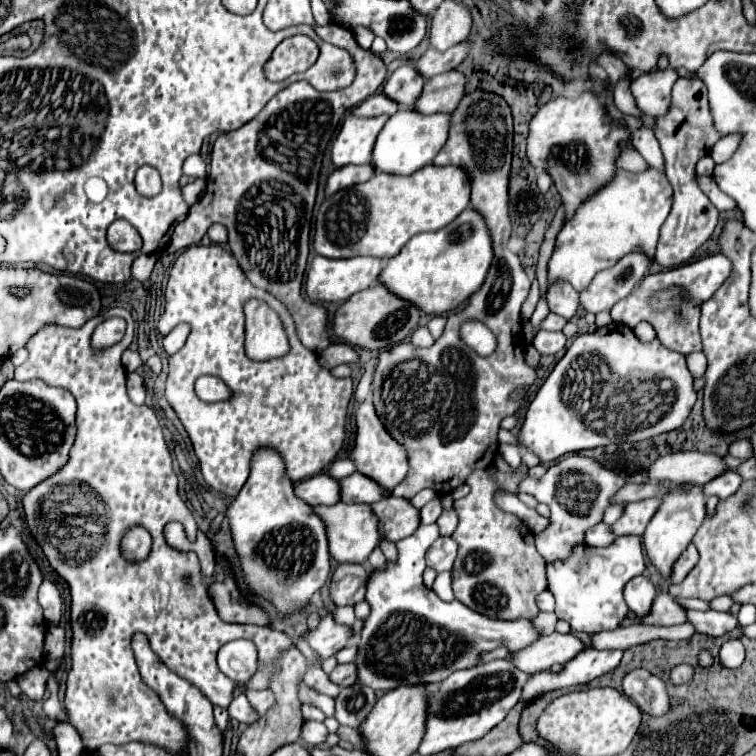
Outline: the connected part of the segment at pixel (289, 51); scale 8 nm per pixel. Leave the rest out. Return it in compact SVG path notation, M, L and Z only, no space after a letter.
M294 35L284 39L273 51L264 65L266 79L282 81L298 71L306 71L319 56L315 41L305 35Z

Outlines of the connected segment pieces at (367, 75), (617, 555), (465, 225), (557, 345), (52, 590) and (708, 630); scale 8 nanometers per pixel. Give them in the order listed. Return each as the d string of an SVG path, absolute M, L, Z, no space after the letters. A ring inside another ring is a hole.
M314 22L310 26L322 40L350 51L358 65L354 83L340 89L340 97L326 99L326 93L310 93L310 83L296 81L270 99L258 117L232 133L222 133L212 149L208 189L204 197L190 207L190 219L174 229L168 247L158 253L158 259L200 243L210 225L224 225L228 231L230 249L244 275L250 283L270 291L286 305L302 345L320 353L330 345L326 333L326 311L316 303L308 303L308 299L300 295L308 257L310 219L318 189L318 171L330 141L338 131L340 119L348 109L376 93L386 77L386 65L372 51L364 51L356 43L352 31L336 23L318 26ZM262 129L264 155L258 149Z
M616 537L608 547L574 545L570 557L546 563L548 591L556 599L556 617L570 623L574 633L616 629L628 615L628 605L622 597L622 589L632 577L642 575L642 571L644 555L640 537Z
M472 207L462 211L450 225L436 233L420 233L402 251L394 257L390 257L378 277L378 281L398 299L406 299L414 307L418 307L420 313L424 315L444 315L462 305L478 287L482 287L482 279L486 277L486 271L490 269L492 263L492 243L490 235L486 231L486 225L482 223L482 217L474 213Z
M540 331L534 339L534 347L538 349L540 355L554 355L566 347L566 337L564 333L552 333L552 331Z
M44 579L40 591L38 591L38 601L44 609L44 617L50 625L58 625L62 621L62 613L64 613L64 599L62 593L56 585L56 581L52 579Z
M686 611L686 621L694 625L696 633L708 635L708 637L722 637L728 631L736 629L738 619L730 613L718 613L718 611Z

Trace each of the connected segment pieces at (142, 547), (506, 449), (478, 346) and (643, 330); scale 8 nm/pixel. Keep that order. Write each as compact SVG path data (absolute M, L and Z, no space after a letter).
M136 525L136 527L130 527L126 531L126 535L122 537L120 551L122 551L122 557L126 561L138 561L138 559L146 559L148 557L150 545L152 545L150 533L144 527Z
M500 444L499 451L501 455L506 458L506 462L514 469L521 463L520 449L510 444Z
M478 321L464 323L460 333L462 333L464 343L468 343L468 347L474 347L474 351L478 351L478 355L490 355L496 347L496 339L494 339L492 331L486 329L486 325L480 325Z
M638 323L638 325L634 327L634 331L636 331L636 337L642 339L642 341L650 341L650 339L656 337L656 331L652 329L650 323Z

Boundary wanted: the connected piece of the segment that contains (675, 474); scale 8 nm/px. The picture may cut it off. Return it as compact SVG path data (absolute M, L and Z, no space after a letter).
M678 451L660 457L648 469L648 477L656 479L670 479L672 483L694 483L706 485L708 481L720 477L728 471L724 459L716 453L700 453L700 451Z

